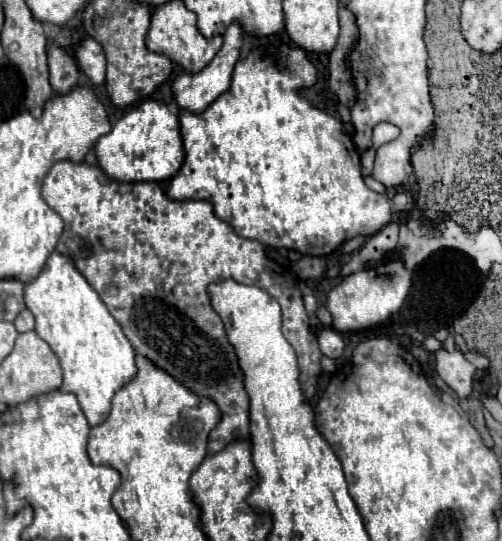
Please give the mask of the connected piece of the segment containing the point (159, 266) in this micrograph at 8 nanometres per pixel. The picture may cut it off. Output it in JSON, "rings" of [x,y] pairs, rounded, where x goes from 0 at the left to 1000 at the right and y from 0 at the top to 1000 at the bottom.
{"rings":[[[120,298],[112,301],[84,338],[88,372],[124,401],[127,427],[116,442],[112,464],[139,475],[151,497],[171,512],[171,519],[199,545],[223,586],[247,608],[247,619],[263,634],[267,649],[291,664],[299,664],[311,678],[339,689],[351,704],[359,704],[371,719],[398,734],[422,738],[442,771],[434,786],[418,797],[414,808],[414,845],[442,834],[442,826],[490,811],[498,815],[498,782],[494,782],[494,726],[486,719],[486,689],[474,675],[474,660],[466,641],[458,638],[450,612],[438,601],[442,590],[418,564],[414,527],[438,523],[446,516],[466,516],[478,523],[522,530],[534,545],[554,553],[562,567],[562,604],[566,623],[590,649],[598,667],[598,712],[606,734],[618,741],[629,723],[629,704],[641,689],[637,664],[641,652],[633,645],[629,623],[618,612],[618,590],[602,560],[602,542],[594,519],[582,505],[566,501],[534,479],[522,449],[486,442],[470,434],[458,412],[434,405],[426,397],[426,383],[414,372],[347,372],[323,353],[315,338],[283,335],[283,338],[235,338],[215,335],[203,312],[175,301],[143,301]]]}

